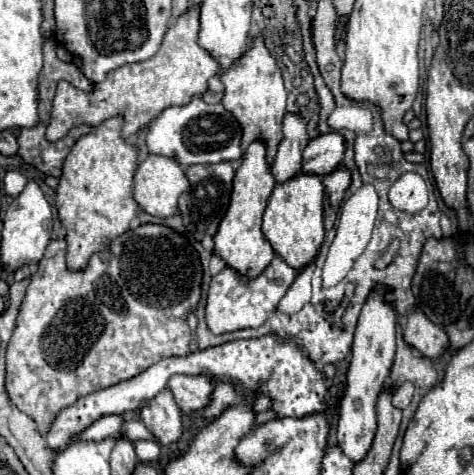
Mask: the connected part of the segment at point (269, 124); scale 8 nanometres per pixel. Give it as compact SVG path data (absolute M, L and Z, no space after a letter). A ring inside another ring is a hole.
M263 39L251 41L251 47L241 57L241 61L233 69L227 69L221 73L221 81L225 85L225 97L221 103L241 123L241 131L243 131L241 151L245 153L253 141L263 141L267 147L267 163L273 165L275 149L279 147L279 141L283 139L281 121L285 115L287 91L283 87L281 71L277 69L275 59L267 51Z

